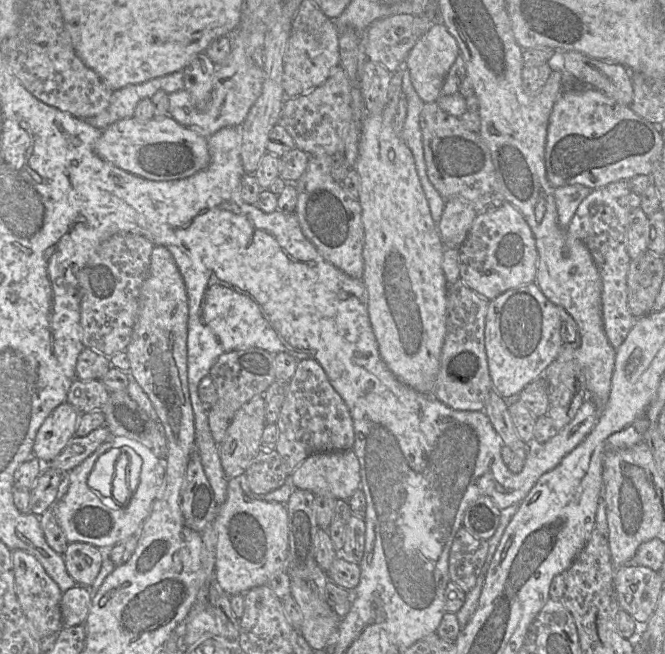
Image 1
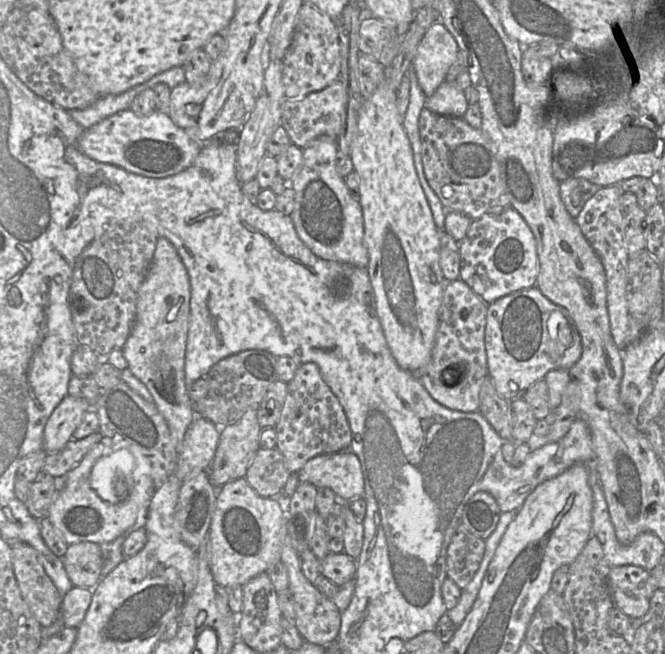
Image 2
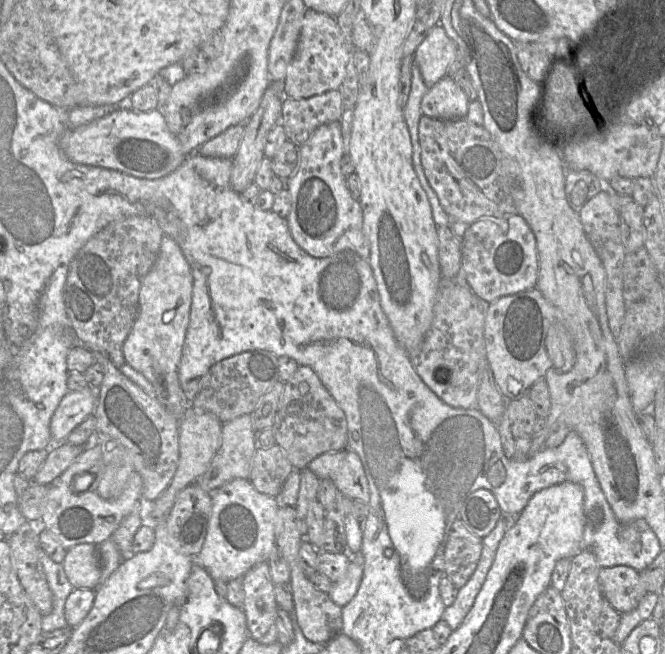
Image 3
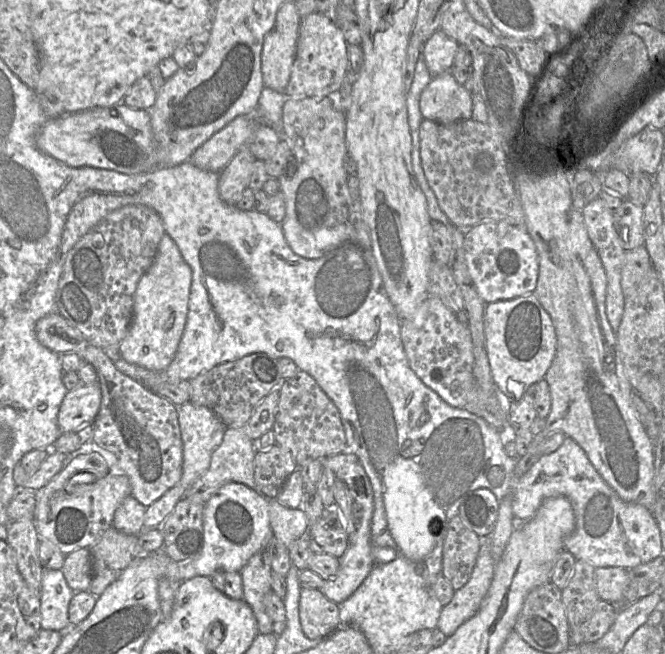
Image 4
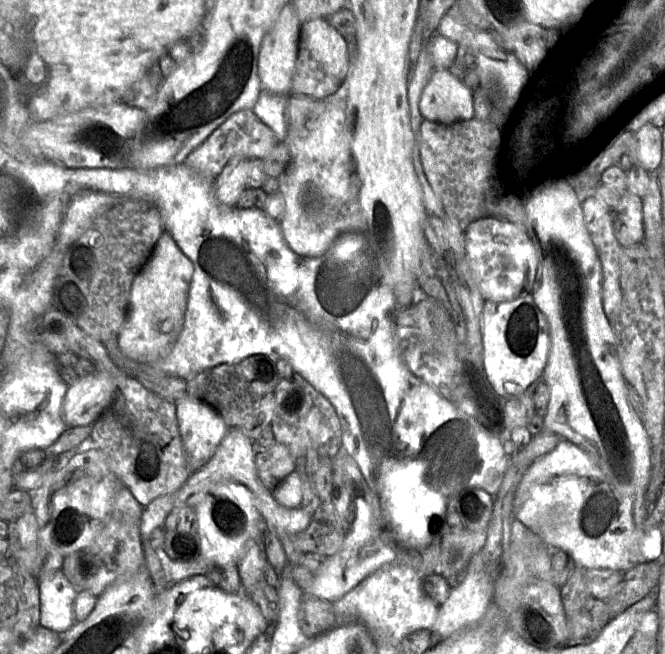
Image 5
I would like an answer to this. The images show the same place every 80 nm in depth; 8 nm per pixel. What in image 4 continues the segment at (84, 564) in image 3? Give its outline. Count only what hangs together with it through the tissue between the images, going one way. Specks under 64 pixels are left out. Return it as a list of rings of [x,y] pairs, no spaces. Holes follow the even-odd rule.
[[[75,550],[64,558],[62,572],[74,592],[89,589],[92,580],[92,559],[90,550]]]

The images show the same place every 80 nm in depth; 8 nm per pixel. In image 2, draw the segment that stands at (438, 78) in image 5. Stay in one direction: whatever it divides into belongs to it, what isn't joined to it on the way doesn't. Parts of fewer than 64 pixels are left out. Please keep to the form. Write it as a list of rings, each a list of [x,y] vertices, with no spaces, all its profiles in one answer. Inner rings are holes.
[[[444,81],[431,96],[426,97],[424,107],[439,115],[463,118],[468,102],[456,83]]]

